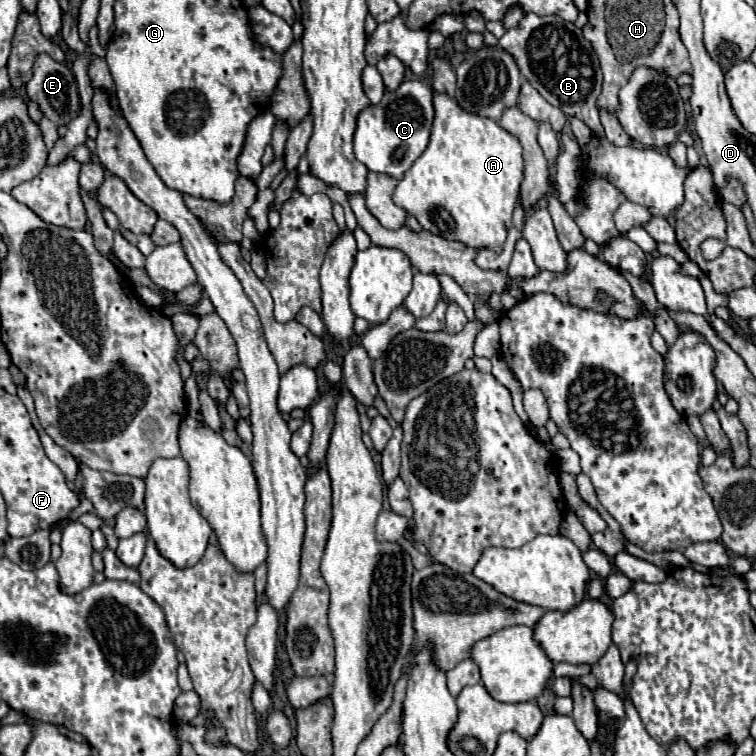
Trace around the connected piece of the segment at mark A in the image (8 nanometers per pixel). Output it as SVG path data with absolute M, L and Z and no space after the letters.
M434 92L432 104L434 104L434 122L428 148L412 164L412 168L404 172L404 178L398 182L392 196L394 204L412 214L424 230L436 236L458 240L472 248L488 246L498 252L506 240L508 228L512 226L512 212L520 192L522 168L524 168L522 146L516 140L516 136L500 128L492 118L464 112L464 108L460 108L456 100L446 92Z

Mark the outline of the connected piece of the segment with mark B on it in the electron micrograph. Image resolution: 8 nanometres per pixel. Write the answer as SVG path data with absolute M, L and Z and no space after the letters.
M526 14L516 28L510 28L500 38L500 46L516 58L522 74L552 106L560 108L568 116L580 118L596 136L602 136L596 108L596 98L602 92L600 62L580 28L572 22L560 20L560 16Z

